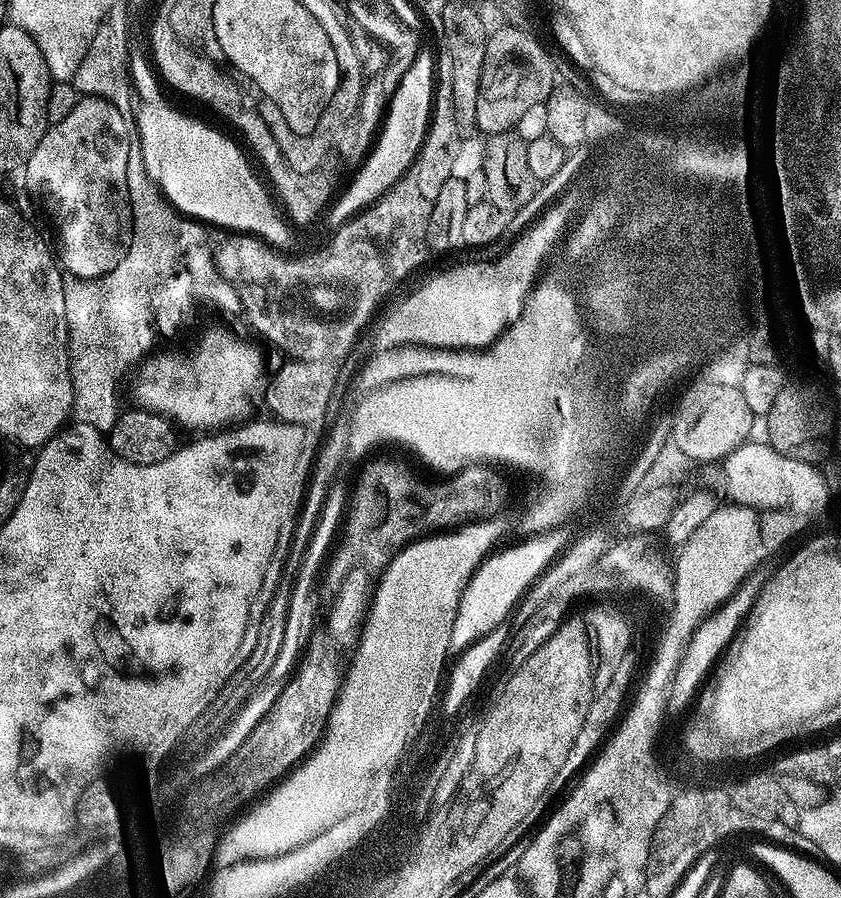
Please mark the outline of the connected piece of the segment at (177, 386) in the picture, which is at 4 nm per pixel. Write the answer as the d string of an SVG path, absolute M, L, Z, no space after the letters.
M216 328L213 332L206 333L193 346L192 352L164 352L161 356L154 355L149 355L135 369L136 385L132 388L132 396L136 399L134 404L137 409L165 416L181 429L220 430L247 417L244 415L252 408L252 391L259 386L260 375L264 372L264 356L250 341L243 340L224 328Z

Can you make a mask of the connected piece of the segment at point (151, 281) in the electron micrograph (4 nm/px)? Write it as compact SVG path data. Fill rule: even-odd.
M107 30L97 32L70 83L81 94L99 96L112 103L125 120L127 131L126 169L132 194L129 203L132 235L125 260L106 278L81 279L76 296L66 295L68 369L72 379L71 419L107 434L118 415L116 387L124 371L128 367L131 369L152 350L155 324L164 332L170 331L191 310L195 300L205 300L226 312L239 313L240 295L216 269L214 248L211 243L208 245L209 229L177 211L147 173L133 115L134 96L126 79L126 52L122 47L121 33L119 36Z

